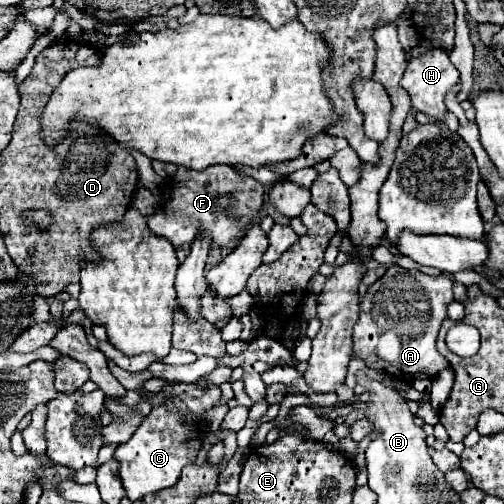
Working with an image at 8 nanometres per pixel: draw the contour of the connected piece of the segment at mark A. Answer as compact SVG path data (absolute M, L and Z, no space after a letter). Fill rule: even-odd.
M390 265L388 271L368 287L368 293L360 301L352 357L362 359L368 367L384 371L404 383L408 383L408 377L436 377L448 367L448 361L434 349L434 345L440 325L446 319L446 307L452 299L452 281L448 277L432 277L418 269Z

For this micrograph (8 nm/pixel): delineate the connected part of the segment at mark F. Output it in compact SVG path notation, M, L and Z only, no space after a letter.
M214 165L202 173L178 167L174 175L174 197L156 215L148 217L148 227L176 247L192 243L196 235L206 229L212 233L214 243L224 247L256 221L262 205L264 187L252 177L232 171L230 165Z

